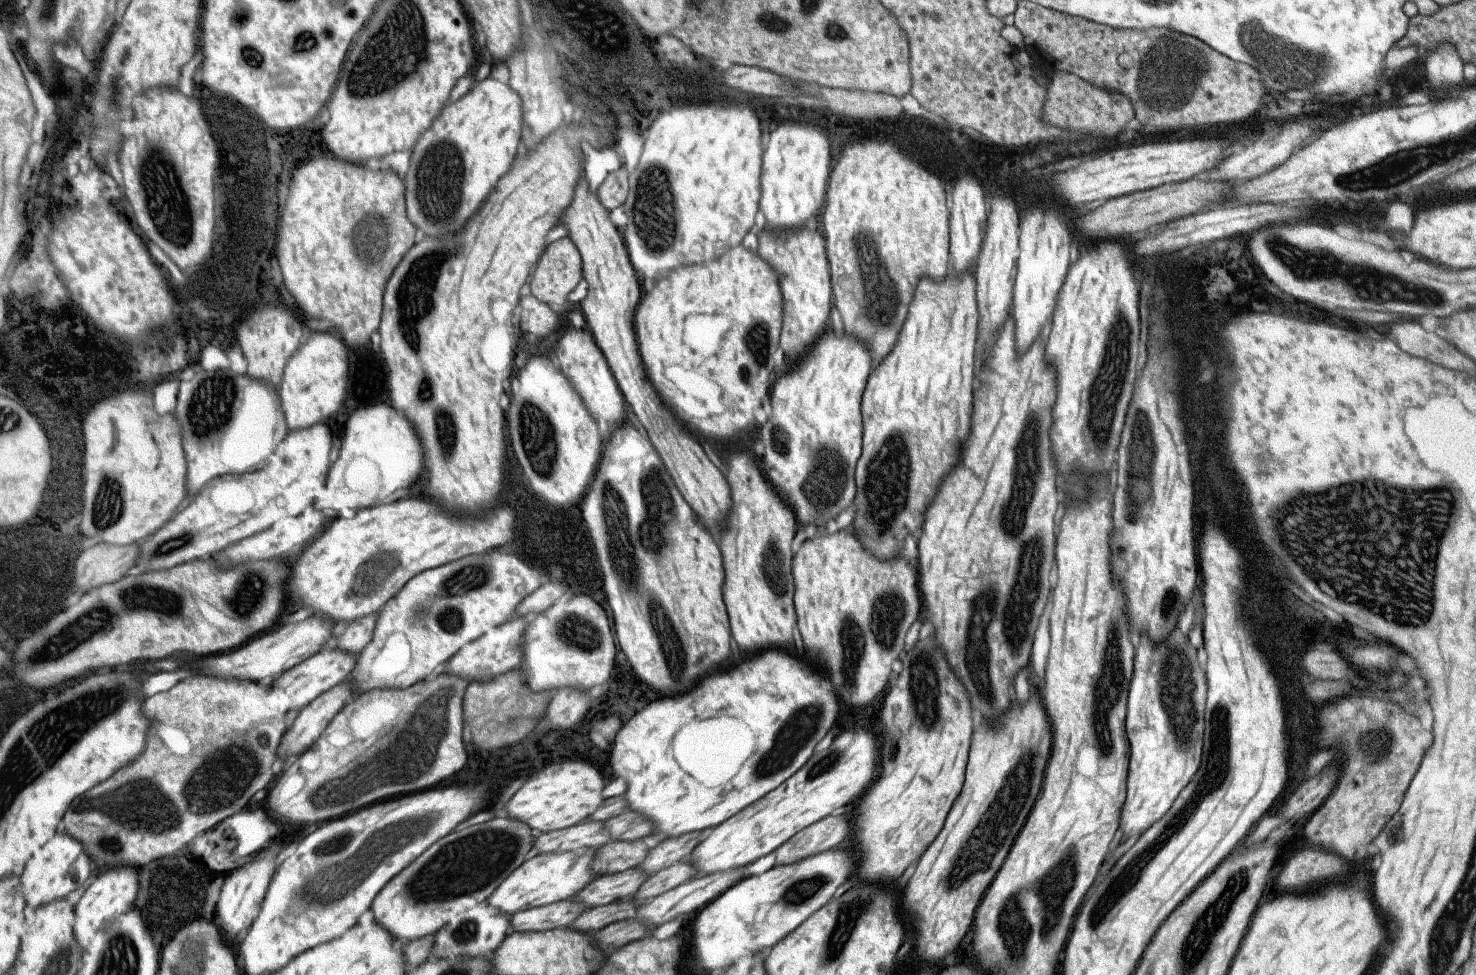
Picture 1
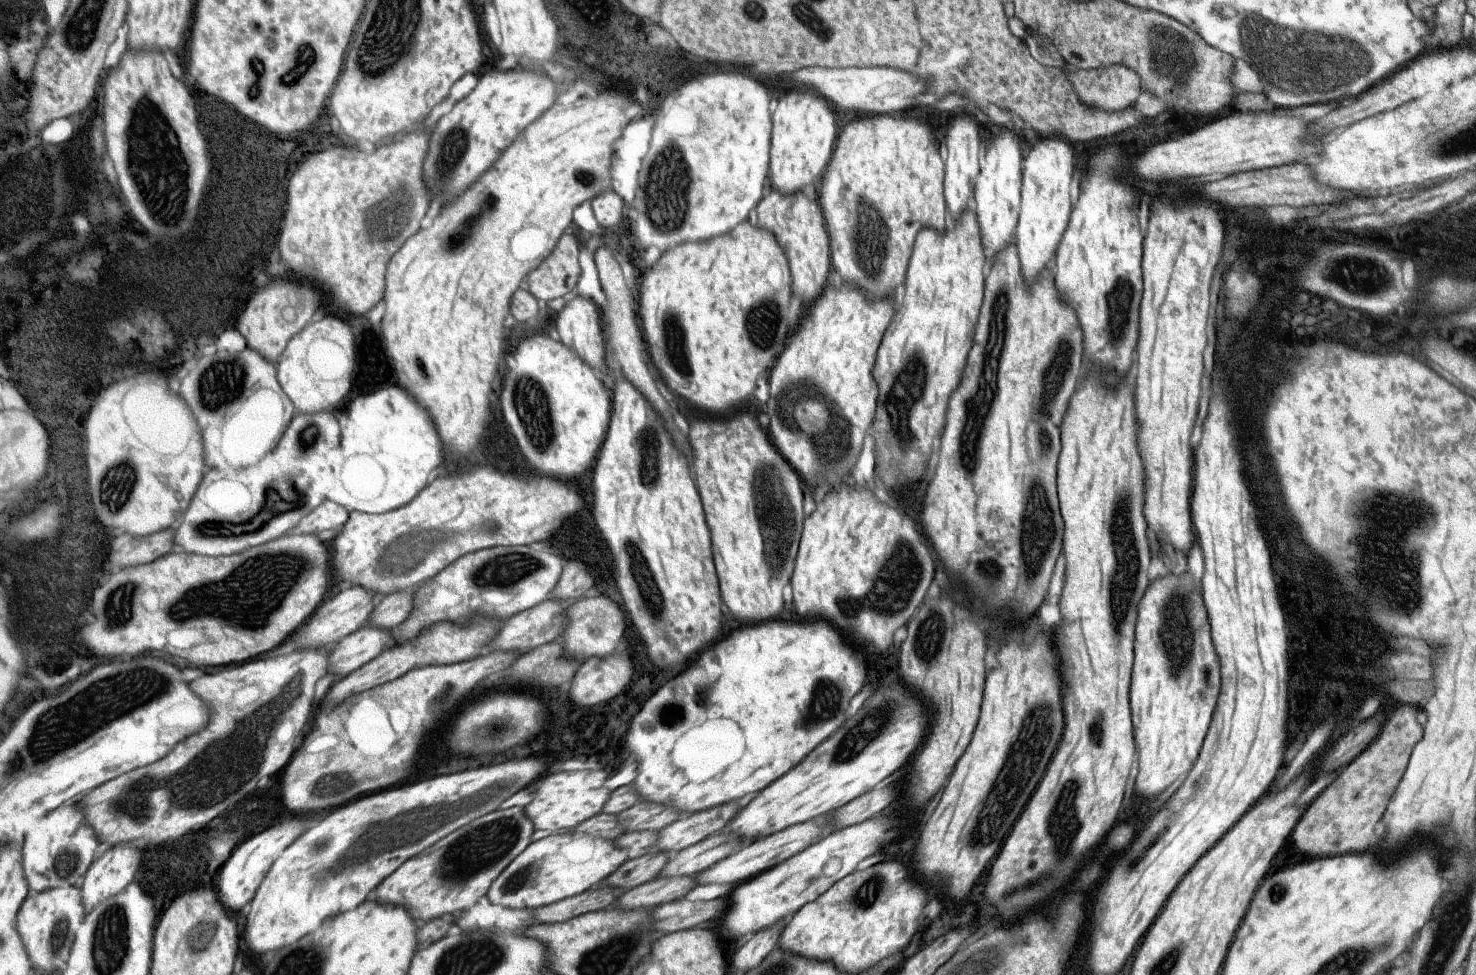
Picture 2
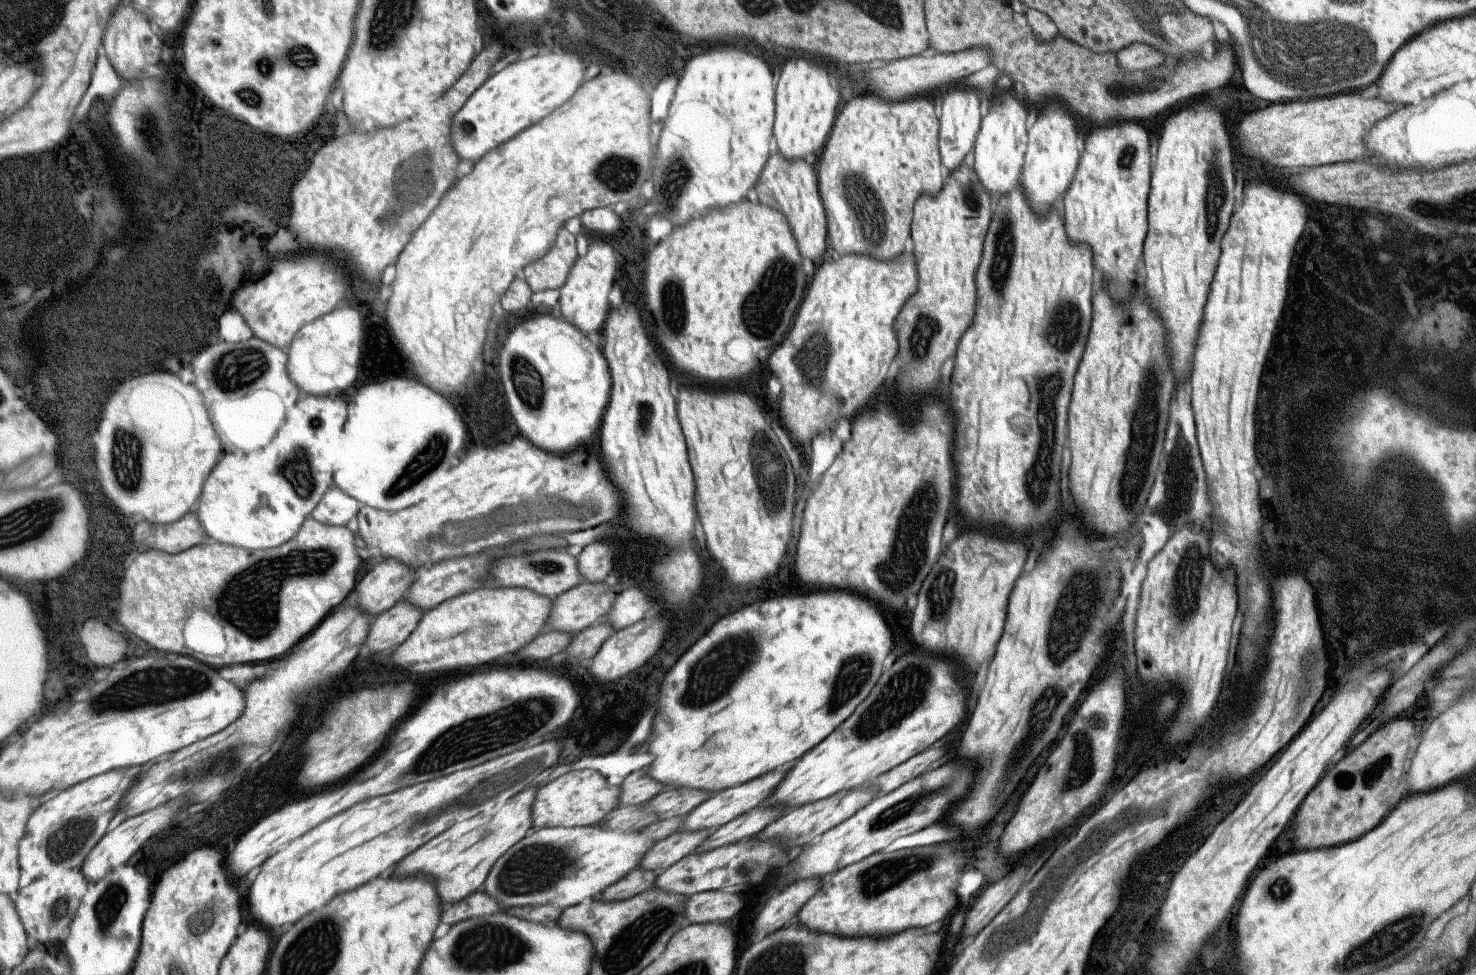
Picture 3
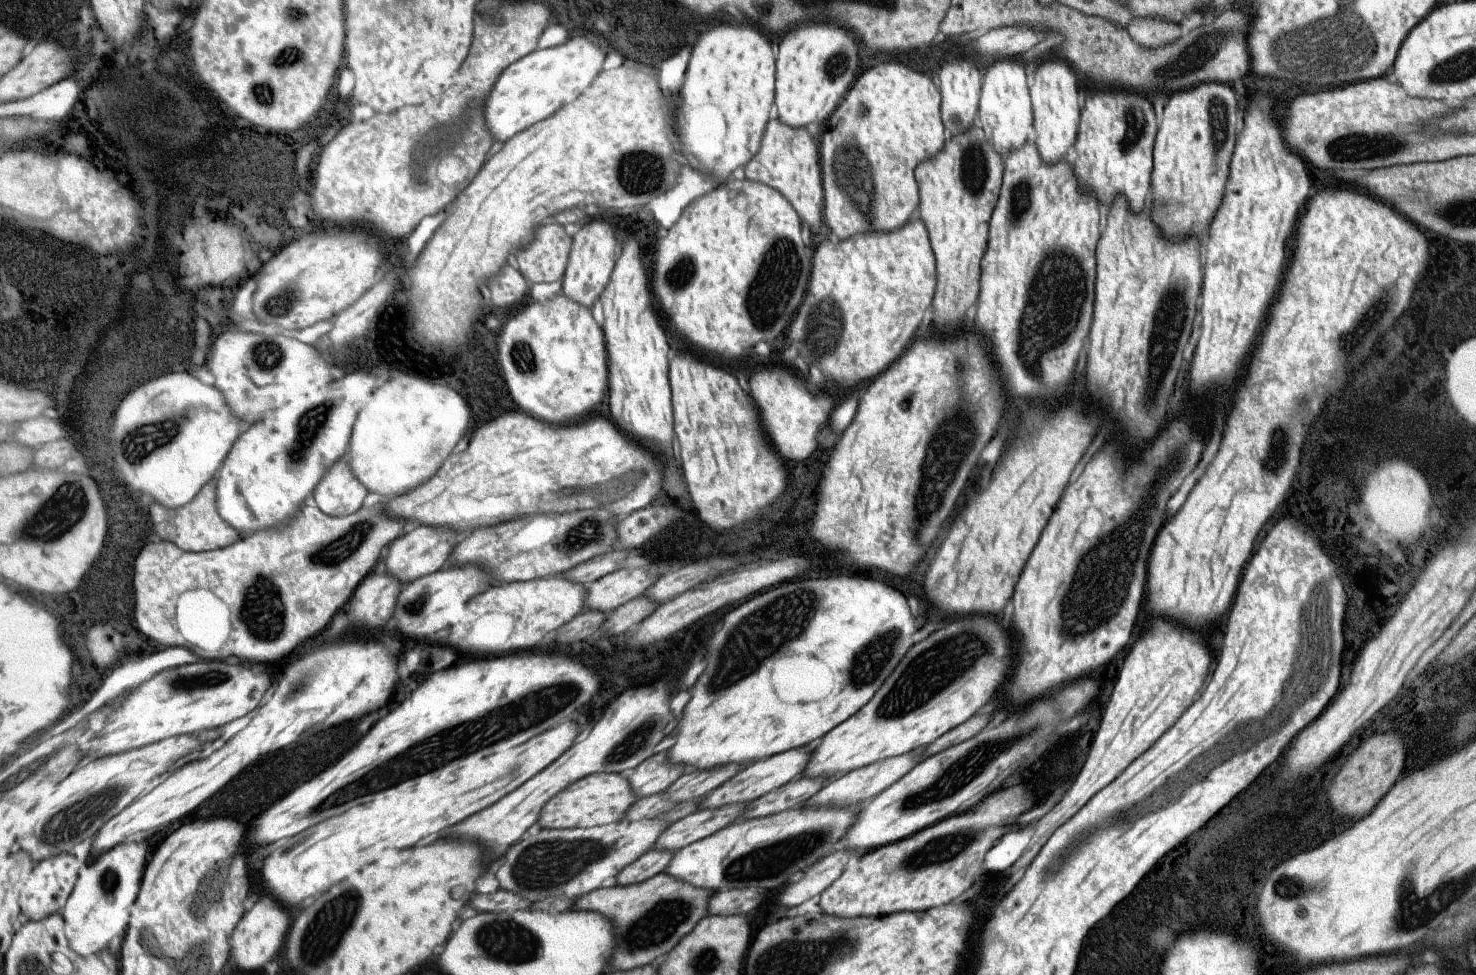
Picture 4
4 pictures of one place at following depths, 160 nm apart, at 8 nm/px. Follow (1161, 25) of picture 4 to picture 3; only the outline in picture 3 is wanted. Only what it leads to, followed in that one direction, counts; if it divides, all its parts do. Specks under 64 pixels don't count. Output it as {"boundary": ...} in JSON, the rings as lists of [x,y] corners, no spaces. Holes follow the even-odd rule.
{"boundary":[[[1142,42],[1129,43],[1116,52],[1117,62],[1126,71],[1142,71],[1164,62],[1166,56],[1156,48]]]}

